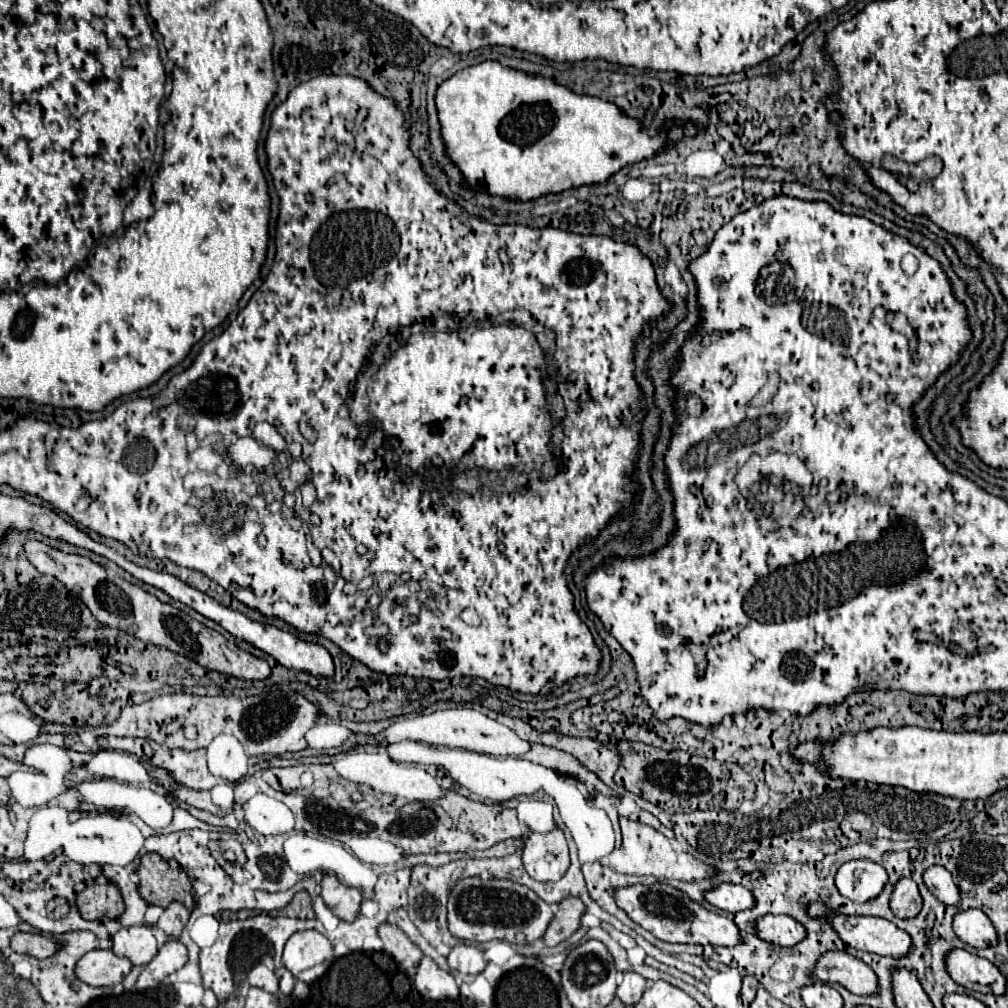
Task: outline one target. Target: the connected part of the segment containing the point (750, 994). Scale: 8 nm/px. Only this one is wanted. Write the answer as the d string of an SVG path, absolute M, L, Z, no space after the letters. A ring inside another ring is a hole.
M747 975L745 979L743 979L743 987L741 987L741 999L743 999L743 1003L745 1005L749 1005L749 1003L753 1003L753 999L755 999L755 993L757 993L757 979L753 977L753 975Z

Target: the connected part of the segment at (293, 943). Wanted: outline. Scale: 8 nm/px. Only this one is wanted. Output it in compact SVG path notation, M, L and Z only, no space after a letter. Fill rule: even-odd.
M297 931L289 937L283 951L283 965L297 981L313 983L333 963L333 947L319 931Z

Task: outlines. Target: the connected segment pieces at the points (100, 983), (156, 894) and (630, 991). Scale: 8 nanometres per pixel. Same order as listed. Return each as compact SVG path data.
M93 949L77 961L75 975L91 987L113 987L123 981L131 967L129 959L117 957L111 949Z
M145 853L141 857L137 875L137 891L149 905L159 905L165 909L171 901L179 901L189 911L195 907L189 875L183 869L171 869L169 863L157 853Z
M629 971L623 975L623 981L617 987L617 997L625 1005L635 1005L641 999L641 995L645 993L645 989L647 989L647 981L639 973Z

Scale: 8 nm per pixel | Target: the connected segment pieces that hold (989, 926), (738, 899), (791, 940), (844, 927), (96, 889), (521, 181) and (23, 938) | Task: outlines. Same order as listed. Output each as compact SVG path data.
M977 909L957 913L953 919L953 931L961 941L977 949L985 949L997 943L997 931L993 923L983 911Z
M721 883L715 889L705 893L705 899L719 907L721 911L729 911L729 913L739 913L739 911L747 911L755 907L755 897L753 893L743 887L743 885L735 885L735 883Z
M789 915L761 917L757 921L757 933L761 939L775 943L775 945L783 945L783 947L793 947L807 937L805 927Z
M811 903L809 905L809 913L813 917L819 919L827 919L829 923L833 923L835 931L841 935L841 939L851 945L853 949L859 951L869 951L869 953L877 953L877 955L887 955L893 959L901 959L909 953L909 949L913 947L911 935L907 931L901 931L895 923L883 919L883 917L845 917L845 915L829 915L829 911L825 909L823 903Z
M89 883L79 895L77 895L77 909L83 919L117 919L125 911L125 903L121 899L121 893L113 883Z
M483 61L479 65L457 71L453 77L439 85L435 101L447 153L465 175L465 183L475 189L483 187L491 195L519 201L531 201L571 187L605 183L621 167L651 159L665 147L701 131L701 125L695 121L673 121L671 125L659 129L655 135L649 135L643 131L639 119L625 115L611 101L579 95L569 87L559 85L551 77L517 71L501 65L499 61Z
M15 933L11 937L11 949L15 953L25 953L37 959L45 959L53 955L53 951L57 951L57 943L39 933Z

